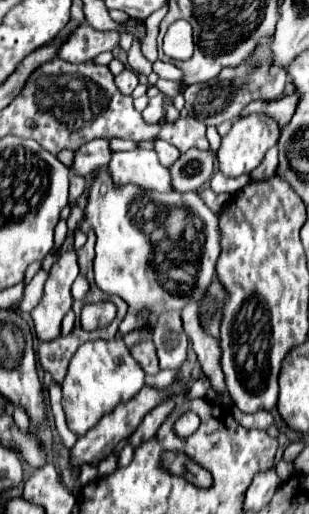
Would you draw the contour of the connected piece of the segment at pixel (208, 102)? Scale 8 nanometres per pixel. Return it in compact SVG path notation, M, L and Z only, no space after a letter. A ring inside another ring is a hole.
M273 35L263 39L263 43L259 43L259 47L255 47L255 51L243 63L239 63L239 67L227 67L215 79L207 81L207 83L189 85L183 93L187 113L191 117L199 119L201 123L205 123L207 127L209 125L217 127L223 121L239 119L241 111L251 101L257 101L257 99L273 101L273 99L281 97L285 83L287 83L287 73L279 71L279 75L271 75L271 59L269 59L271 57L271 39L273 39Z

